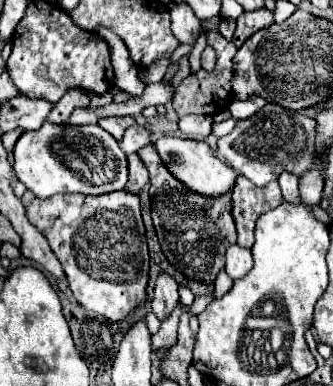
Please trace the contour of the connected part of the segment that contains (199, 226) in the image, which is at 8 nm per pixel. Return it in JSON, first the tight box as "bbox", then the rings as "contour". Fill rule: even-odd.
{"bbox":[138,144,236,284],"contour":[[[152,144],[142,148],[138,156],[146,162],[146,168],[150,172],[152,220],[164,256],[184,278],[212,284],[218,272],[224,268],[226,250],[236,242],[236,224],[232,216],[230,192],[210,198],[186,190],[184,184],[168,172]]]}

